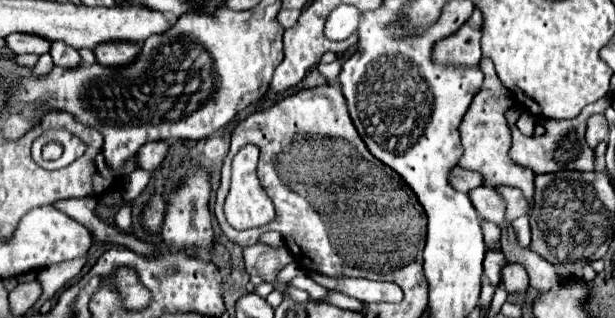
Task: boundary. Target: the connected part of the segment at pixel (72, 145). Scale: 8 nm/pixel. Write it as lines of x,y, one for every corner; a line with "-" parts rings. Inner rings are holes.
50,130
50,132
44,132
38,140
34,140
32,158
34,158
34,162
38,166
42,166
46,170
58,170
58,168
64,168
66,164
72,164
76,158
80,158
84,154
84,150
86,150
86,146
82,144
82,140
72,136
70,132
66,132
66,130
-
48,142
58,142
64,148
62,156
58,160
54,160
54,162
48,162
48,160
42,158
42,148

